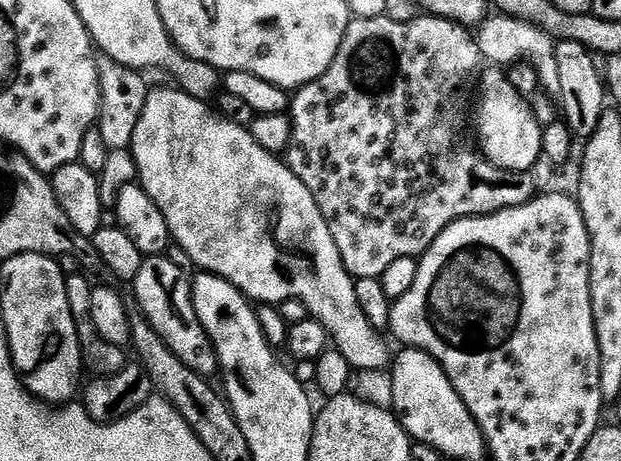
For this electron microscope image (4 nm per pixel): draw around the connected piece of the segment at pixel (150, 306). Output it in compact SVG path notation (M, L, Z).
M167 254L153 255L145 257L142 261L142 269L138 269L138 277L130 284L131 290L136 290L136 303L141 315L150 321L150 325L166 341L168 348L177 355L194 373L205 377L212 377L217 374L218 364L216 362L216 352L212 350L212 343L208 340L208 335L204 332L204 326L198 321L196 310L192 304L192 284L189 276L184 276L184 271L175 263L168 259Z

